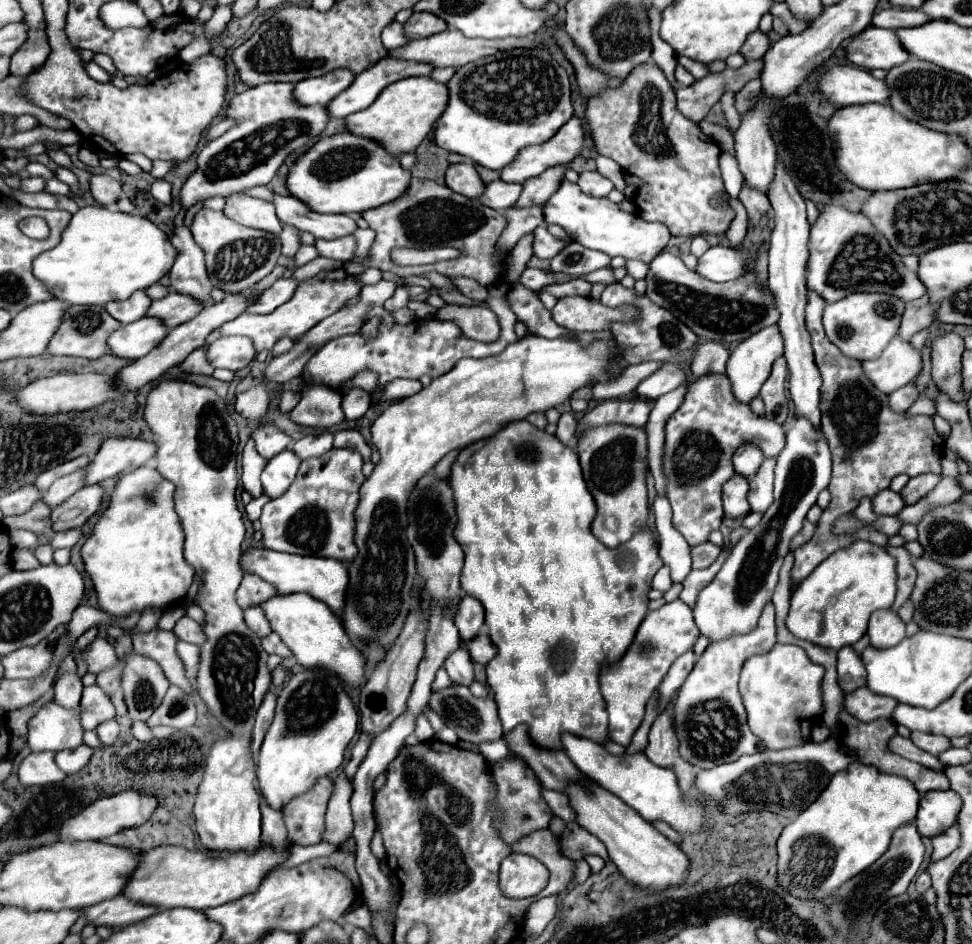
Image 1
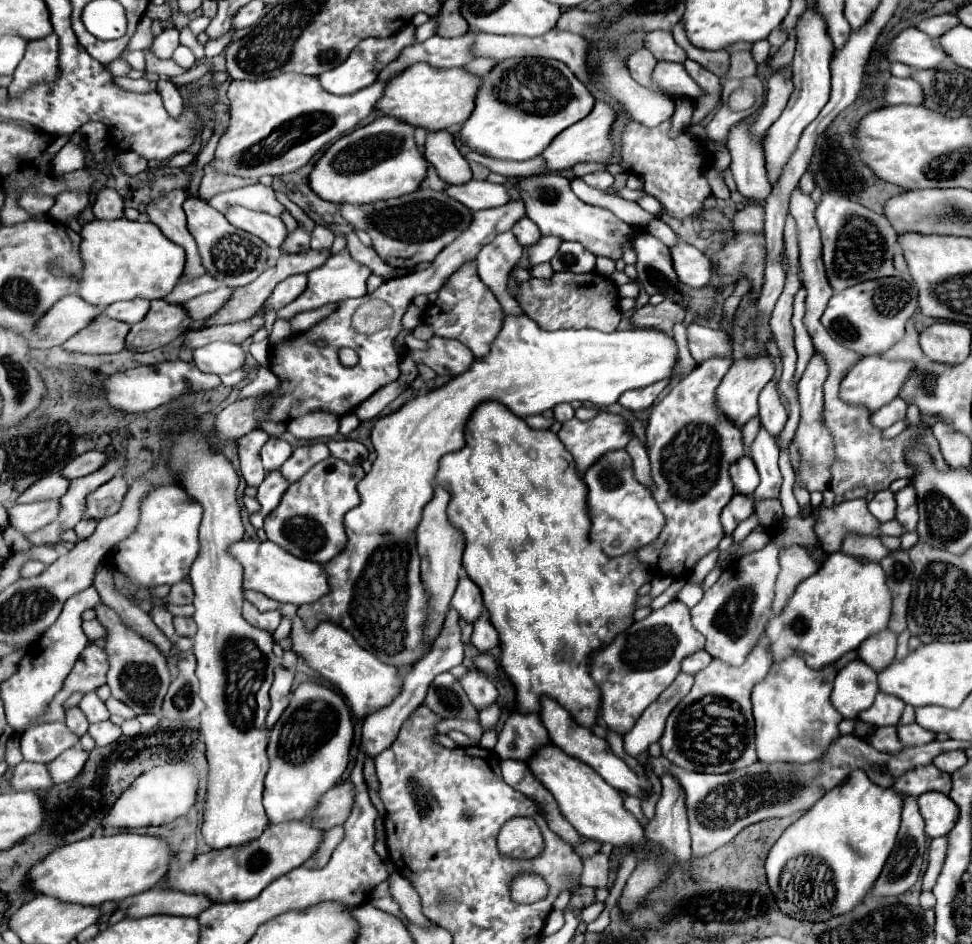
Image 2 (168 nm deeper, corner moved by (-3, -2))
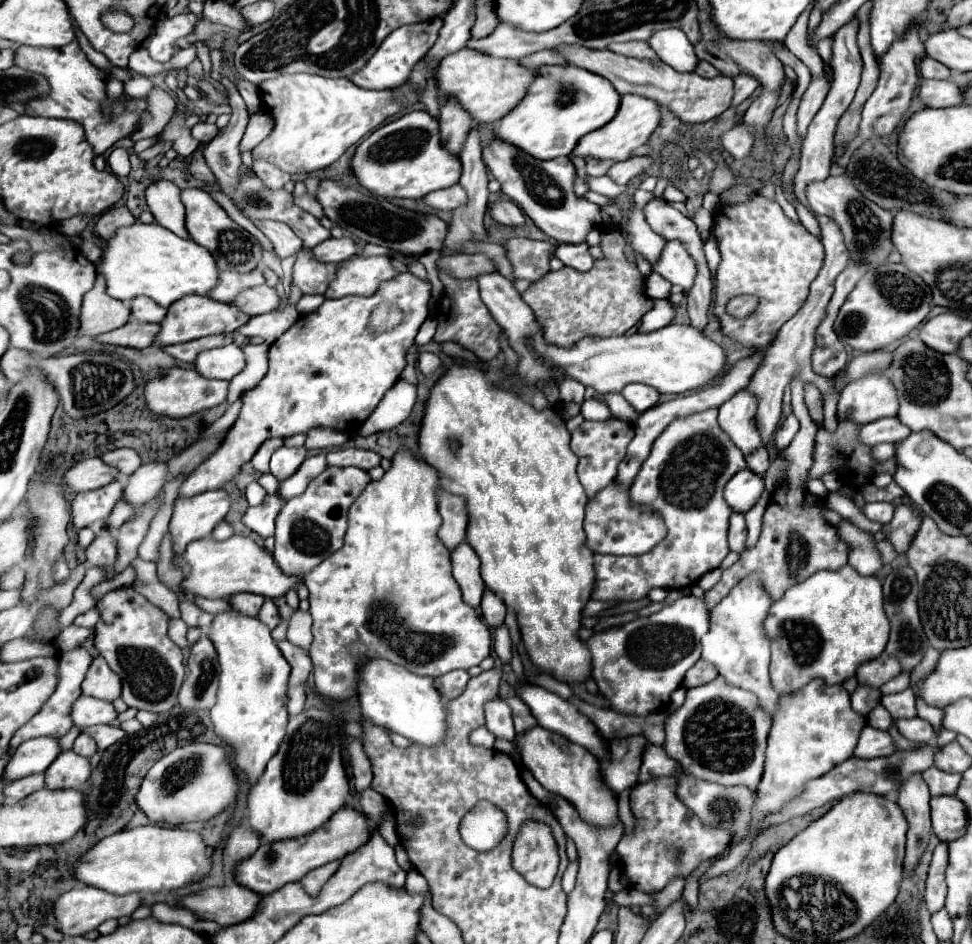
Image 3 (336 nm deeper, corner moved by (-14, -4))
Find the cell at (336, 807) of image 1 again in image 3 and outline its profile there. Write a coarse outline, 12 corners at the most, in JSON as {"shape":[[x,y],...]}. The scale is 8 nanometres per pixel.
{"shape":[[340,862],[308,872],[300,880],[310,896],[318,896],[326,880],[338,870]]}

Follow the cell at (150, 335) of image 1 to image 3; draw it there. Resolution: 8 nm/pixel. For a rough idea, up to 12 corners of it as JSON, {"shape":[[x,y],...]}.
{"shape":[[208,296],[168,308],[158,344],[236,332],[250,318]]}

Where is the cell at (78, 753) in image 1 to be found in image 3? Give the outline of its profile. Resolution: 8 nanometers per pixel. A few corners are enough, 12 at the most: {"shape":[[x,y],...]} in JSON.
{"shape":[[62,752],[46,768],[46,788],[78,788],[90,760]]}

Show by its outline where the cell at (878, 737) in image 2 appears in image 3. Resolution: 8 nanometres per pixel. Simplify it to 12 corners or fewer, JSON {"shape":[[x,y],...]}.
{"shape":[[864,726],[854,756],[870,760],[894,754],[888,732]]}

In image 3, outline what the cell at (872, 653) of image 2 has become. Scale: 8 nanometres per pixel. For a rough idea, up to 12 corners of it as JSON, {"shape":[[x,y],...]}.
{"shape":[[888,654],[858,668],[858,684],[880,688],[900,674],[900,664]]}

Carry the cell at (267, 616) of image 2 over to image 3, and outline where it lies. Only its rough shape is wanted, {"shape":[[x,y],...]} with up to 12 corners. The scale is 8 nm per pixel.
{"shape":[[252,592],[230,596],[236,610],[256,616],[264,598]]}

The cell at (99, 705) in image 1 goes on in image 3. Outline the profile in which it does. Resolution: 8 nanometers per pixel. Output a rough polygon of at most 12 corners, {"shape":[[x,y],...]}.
{"shape":[[80,696],[72,706],[76,726],[118,718],[106,700]]}

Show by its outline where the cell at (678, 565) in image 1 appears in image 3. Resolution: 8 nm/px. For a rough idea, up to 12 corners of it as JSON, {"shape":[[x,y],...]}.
{"shape":[[622,394],[602,396],[614,418],[634,424],[638,412]]}

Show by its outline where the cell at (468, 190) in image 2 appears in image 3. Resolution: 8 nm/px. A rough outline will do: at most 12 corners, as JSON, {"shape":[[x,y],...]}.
{"shape":[[460,184],[430,192],[424,204],[434,210],[454,210],[468,200]]}

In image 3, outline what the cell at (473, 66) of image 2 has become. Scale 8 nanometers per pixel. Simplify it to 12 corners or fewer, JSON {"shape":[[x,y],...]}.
{"shape":[[542,50],[520,58],[528,68],[544,64],[568,64],[554,50]]}

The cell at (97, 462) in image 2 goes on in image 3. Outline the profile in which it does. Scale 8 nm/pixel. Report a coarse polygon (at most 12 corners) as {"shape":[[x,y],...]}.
{"shape":[[132,448],[102,454],[106,464],[116,466],[124,476],[142,466]]}

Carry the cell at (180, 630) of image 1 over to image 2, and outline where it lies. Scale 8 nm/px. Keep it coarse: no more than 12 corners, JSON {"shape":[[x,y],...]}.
{"shape":[[175,618],[177,636],[193,638],[195,620],[193,618]]}

